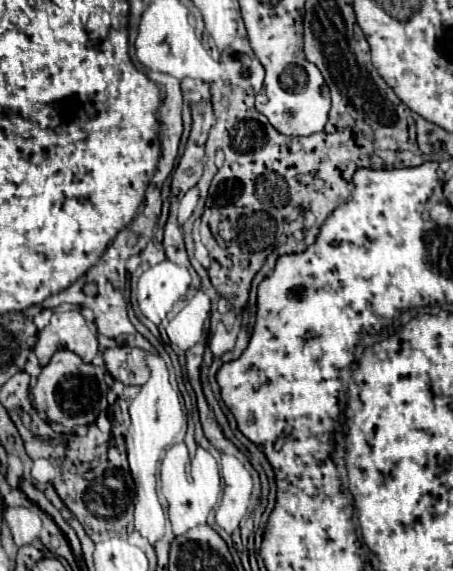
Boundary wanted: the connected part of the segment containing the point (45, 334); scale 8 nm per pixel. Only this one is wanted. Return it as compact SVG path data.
M55 311L49 325L39 333L39 341L33 351L39 365L45 367L45 363L49 363L53 353L59 349L73 351L85 363L91 363L91 359L99 353L97 335L91 331L79 311Z

